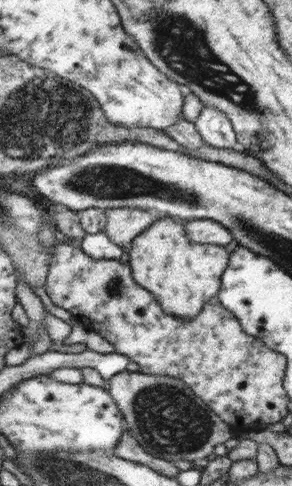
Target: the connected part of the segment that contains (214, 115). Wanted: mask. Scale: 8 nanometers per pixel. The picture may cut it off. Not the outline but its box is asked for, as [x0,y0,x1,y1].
[194,107,236,149]

